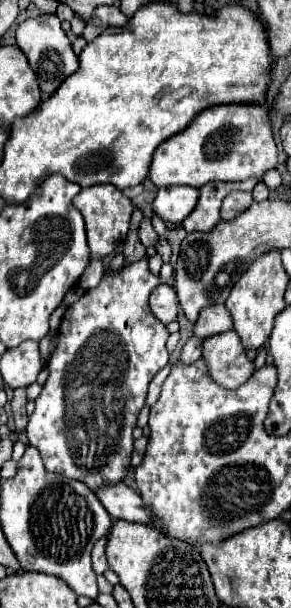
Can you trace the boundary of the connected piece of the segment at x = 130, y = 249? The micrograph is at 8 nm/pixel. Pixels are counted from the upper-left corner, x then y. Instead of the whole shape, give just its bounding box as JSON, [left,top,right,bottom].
[125,207,145,261]

